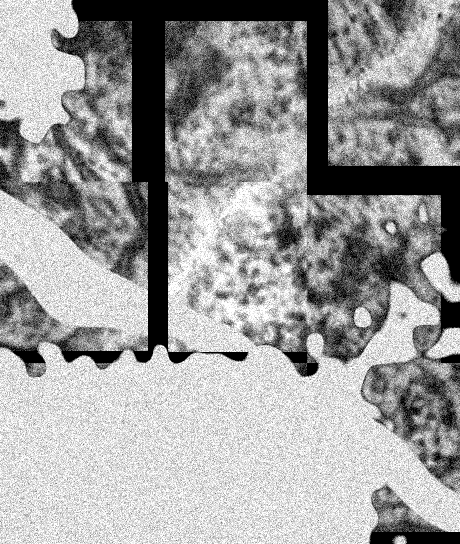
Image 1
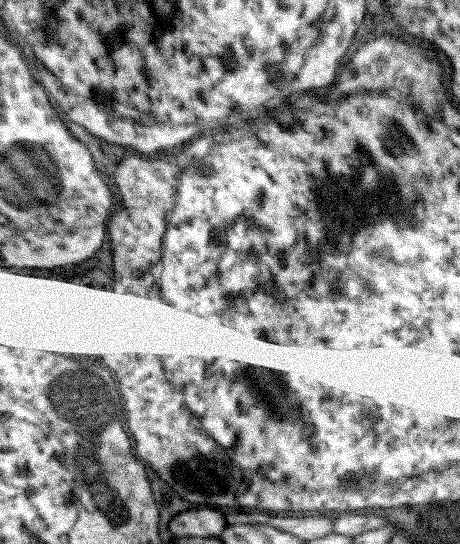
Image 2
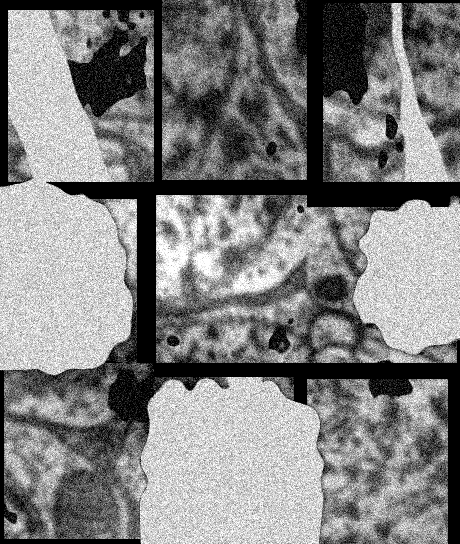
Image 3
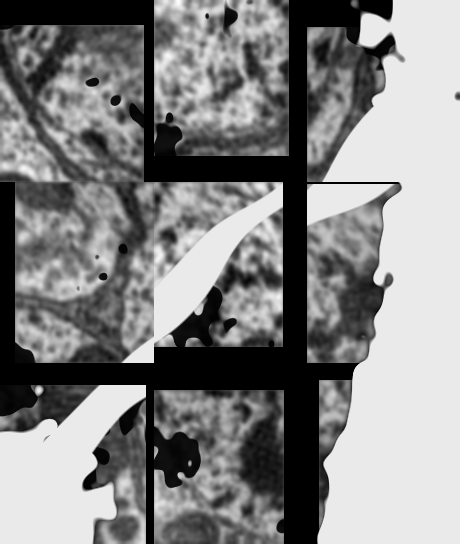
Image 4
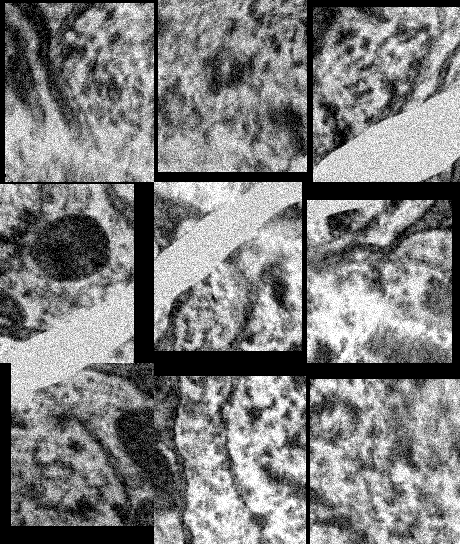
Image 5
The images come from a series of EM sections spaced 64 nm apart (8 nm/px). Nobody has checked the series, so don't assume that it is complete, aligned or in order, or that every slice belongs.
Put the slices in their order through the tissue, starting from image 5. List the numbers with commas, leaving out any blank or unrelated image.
5, 2, 4, 1, 3

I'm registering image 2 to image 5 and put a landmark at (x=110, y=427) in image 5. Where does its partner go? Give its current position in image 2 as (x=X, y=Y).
(x=32, y=394)

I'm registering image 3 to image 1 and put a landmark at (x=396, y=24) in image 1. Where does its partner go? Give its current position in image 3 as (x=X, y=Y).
(x=271, y=217)

